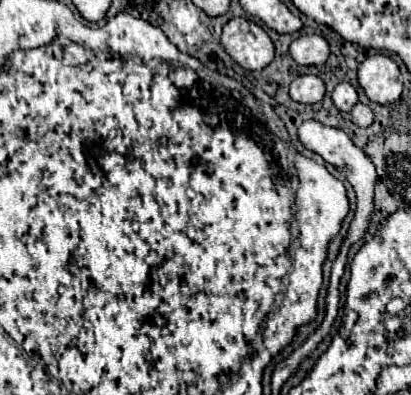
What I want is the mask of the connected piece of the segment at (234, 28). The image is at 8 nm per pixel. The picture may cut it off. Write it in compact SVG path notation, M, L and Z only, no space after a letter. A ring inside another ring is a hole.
M231 18L223 26L221 44L245 70L263 70L275 56L275 48L267 32L247 18Z

